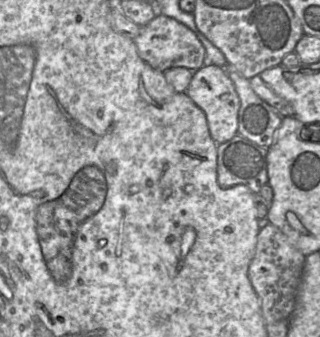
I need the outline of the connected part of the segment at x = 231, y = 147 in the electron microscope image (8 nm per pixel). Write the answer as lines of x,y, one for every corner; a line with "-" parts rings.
237,134
231,140
217,145
217,180
222,188
246,185
253,194
259,194
262,187
268,184
267,151
249,139

